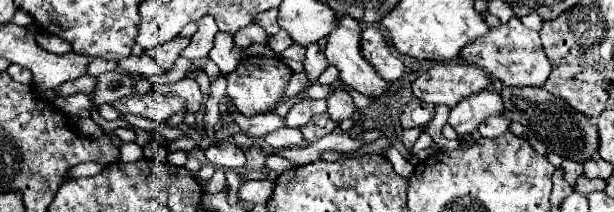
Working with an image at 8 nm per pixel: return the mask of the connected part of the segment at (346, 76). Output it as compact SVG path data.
M338 16L336 28L328 34L328 64L340 70L340 80L366 96L382 96L388 84L360 54L360 26L352 16Z

